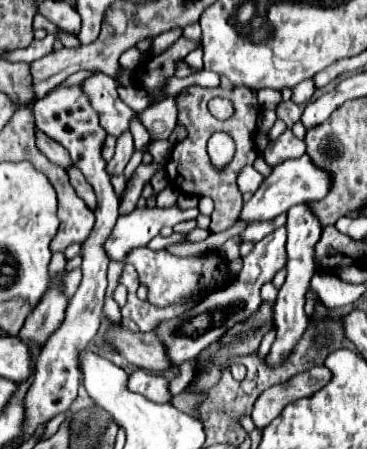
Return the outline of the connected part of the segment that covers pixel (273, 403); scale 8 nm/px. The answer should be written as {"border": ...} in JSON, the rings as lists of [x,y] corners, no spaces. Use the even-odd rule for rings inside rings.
{"border":[[[314,366],[306,372],[292,376],[288,382],[282,382],[274,388],[268,388],[254,404],[252,422],[258,430],[268,426],[290,402],[300,400],[304,396],[312,396],[320,388],[324,388],[332,378],[332,372],[326,366]]]}

